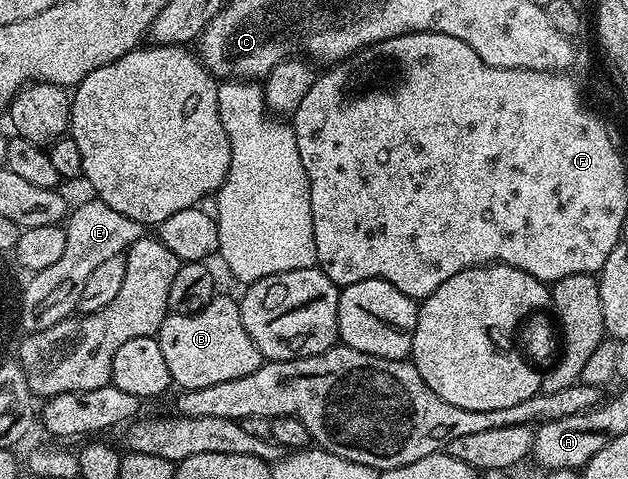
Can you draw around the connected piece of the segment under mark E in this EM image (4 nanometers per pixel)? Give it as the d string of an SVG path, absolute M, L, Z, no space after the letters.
M97 197L90 199L77 208L75 206L65 220L66 248L62 258L45 271L33 274L23 286L21 317L25 332L40 332L71 316L79 306L91 272L106 260L121 256L138 239L147 236L146 225L114 211Z

